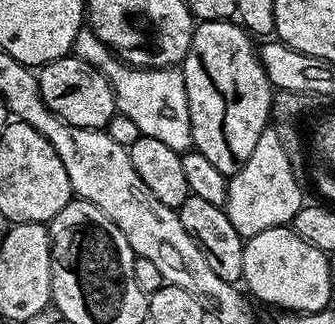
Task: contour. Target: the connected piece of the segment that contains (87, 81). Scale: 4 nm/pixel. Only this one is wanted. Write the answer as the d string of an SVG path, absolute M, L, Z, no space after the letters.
M75 53L63 55L58 61L50 61L35 72L42 101L50 113L62 117L66 125L99 131L107 128L110 117L118 114L116 98L108 78L94 65Z

